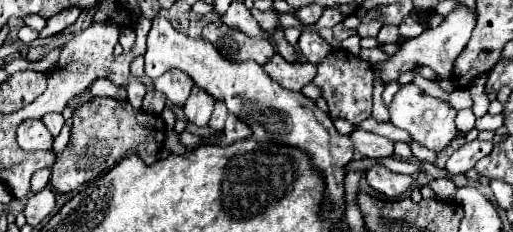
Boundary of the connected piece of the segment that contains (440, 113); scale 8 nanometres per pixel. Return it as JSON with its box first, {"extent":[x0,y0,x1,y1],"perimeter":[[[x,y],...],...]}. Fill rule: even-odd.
{"extent":[388,83,458,151],"perimeter":[[[414,83],[400,85],[400,89],[394,95],[388,109],[390,109],[390,123],[392,125],[408,131],[416,143],[420,143],[420,145],[424,145],[432,151],[442,151],[458,135],[456,125],[454,125],[456,109],[452,109],[442,99],[436,99],[436,97],[430,97],[430,95],[422,93]]]}

